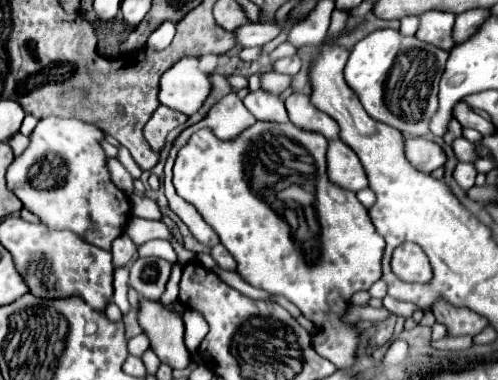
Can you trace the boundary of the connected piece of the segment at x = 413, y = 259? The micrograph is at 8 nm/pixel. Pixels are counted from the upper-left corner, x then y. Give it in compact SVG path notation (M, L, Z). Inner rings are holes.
M405 243L395 249L391 267L403 281L411 281L411 283L429 283L433 277L429 259L413 243Z

